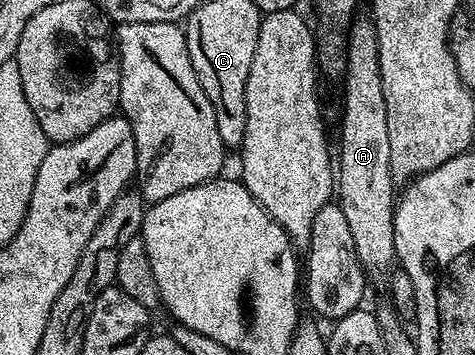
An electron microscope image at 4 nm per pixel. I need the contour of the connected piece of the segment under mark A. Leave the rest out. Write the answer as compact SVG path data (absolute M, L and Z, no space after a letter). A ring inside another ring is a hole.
M356 17L350 23L347 32L347 57L345 59L345 79L347 83L343 86L343 123L339 126L339 154L337 150L337 205L341 212L345 212L345 220L349 224L349 232L353 236L353 248L359 257L359 263L363 266L364 275L383 274L390 275L396 265L395 256L395 207L397 205L397 183L391 178L389 168L389 124L387 123L387 113L385 112L385 96L381 88L381 64L379 63L379 45L377 44L377 28L370 17Z

